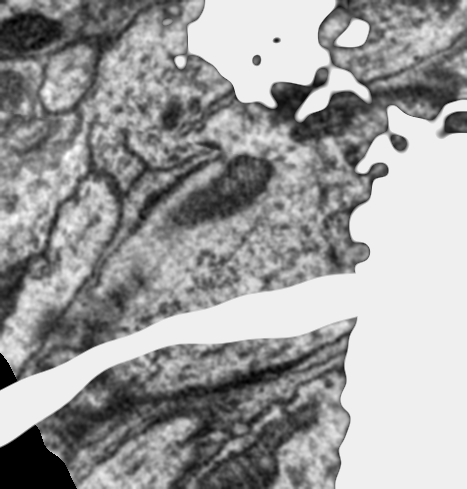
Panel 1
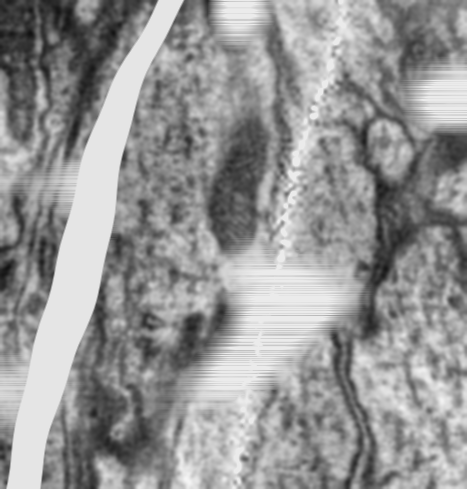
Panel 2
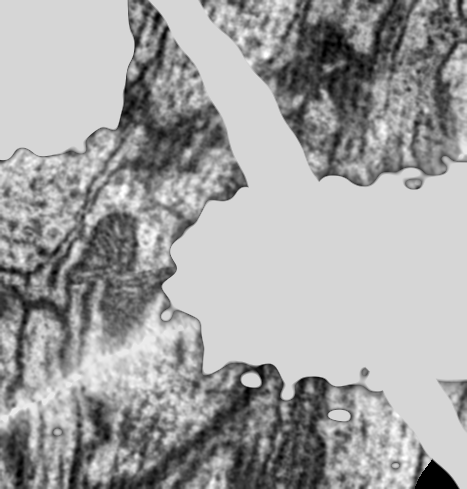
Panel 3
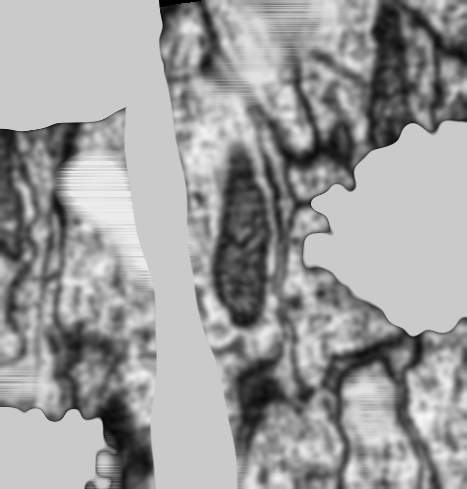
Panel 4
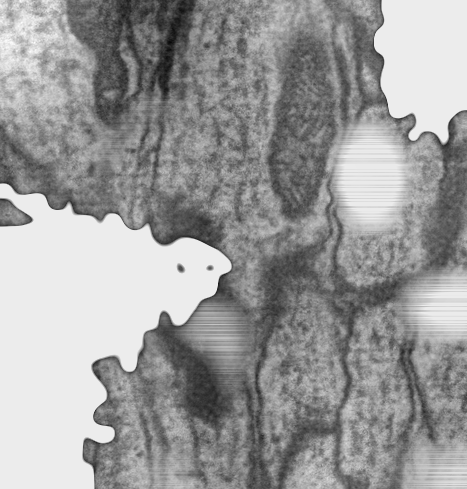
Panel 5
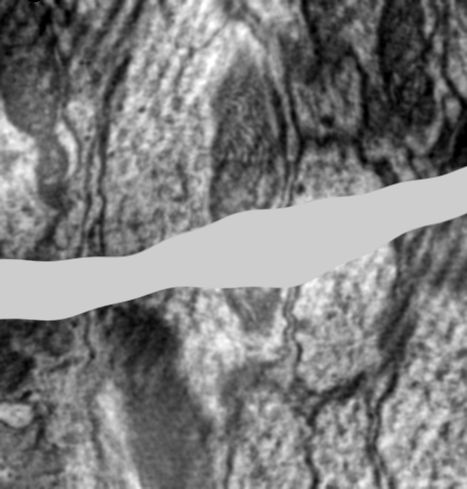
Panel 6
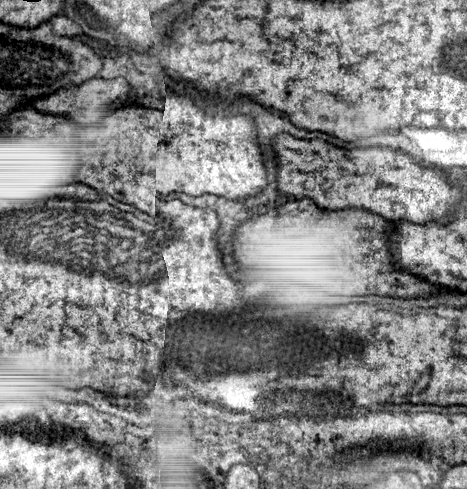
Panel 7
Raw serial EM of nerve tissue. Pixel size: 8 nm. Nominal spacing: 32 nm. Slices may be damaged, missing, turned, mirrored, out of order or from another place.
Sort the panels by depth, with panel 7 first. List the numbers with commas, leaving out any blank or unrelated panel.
7, 6, 5, 4, 3, 2, 1

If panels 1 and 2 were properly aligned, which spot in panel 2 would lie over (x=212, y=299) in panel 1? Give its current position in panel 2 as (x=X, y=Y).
(x=165, y=119)

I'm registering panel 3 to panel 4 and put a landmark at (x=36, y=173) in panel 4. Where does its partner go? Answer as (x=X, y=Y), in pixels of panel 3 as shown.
(x=266, y=417)

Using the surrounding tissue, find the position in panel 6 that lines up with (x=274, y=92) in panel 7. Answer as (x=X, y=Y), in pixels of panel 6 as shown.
(x=409, y=373)

